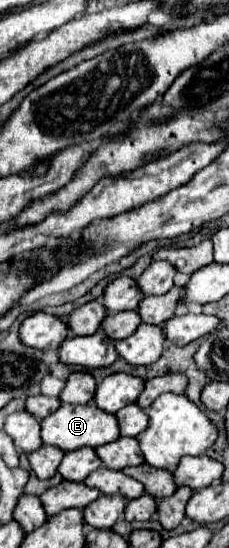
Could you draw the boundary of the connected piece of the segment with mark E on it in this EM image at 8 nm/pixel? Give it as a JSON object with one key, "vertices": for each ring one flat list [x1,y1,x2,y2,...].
{"vertices":[[93,403,87,405,61,405,55,413,41,421,43,445,55,445,61,451,75,451,81,447,99,447,119,439,119,429,115,427,115,415,99,411]]}

